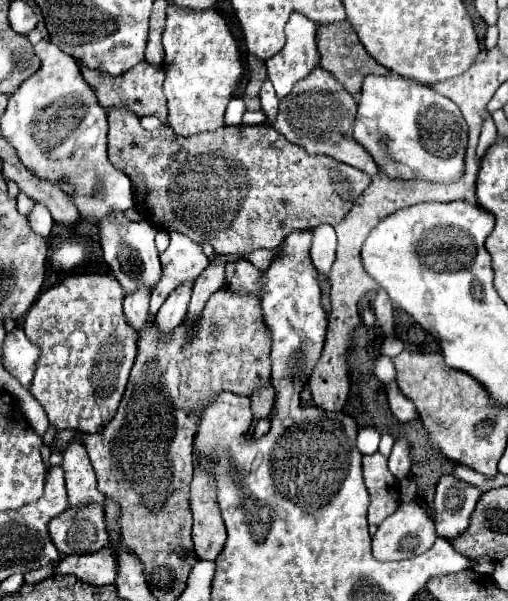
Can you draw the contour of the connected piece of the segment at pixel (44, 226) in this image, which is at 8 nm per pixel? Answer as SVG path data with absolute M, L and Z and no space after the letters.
M36 202L36 206L34 206L32 214L28 216L28 220L30 220L30 228L32 228L36 234L40 234L42 238L48 238L48 236L50 236L50 230L52 230L54 220L52 220L50 212L48 212L46 208L42 208L40 202Z

